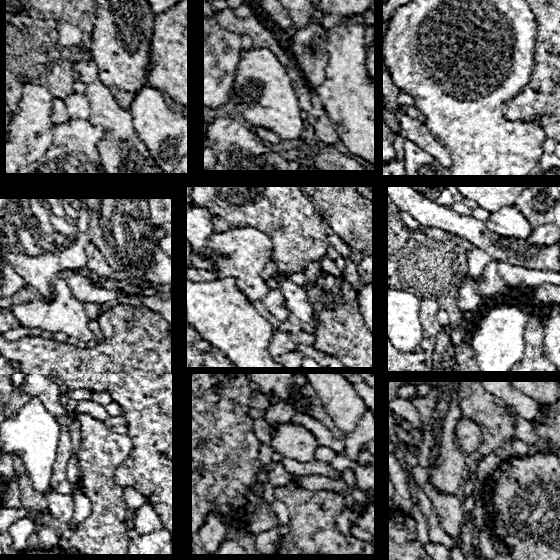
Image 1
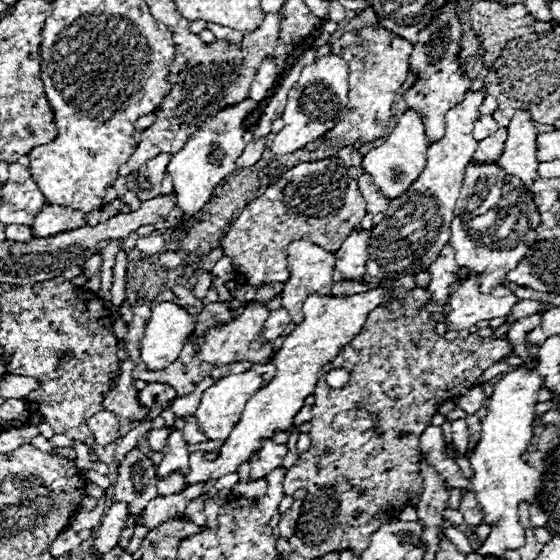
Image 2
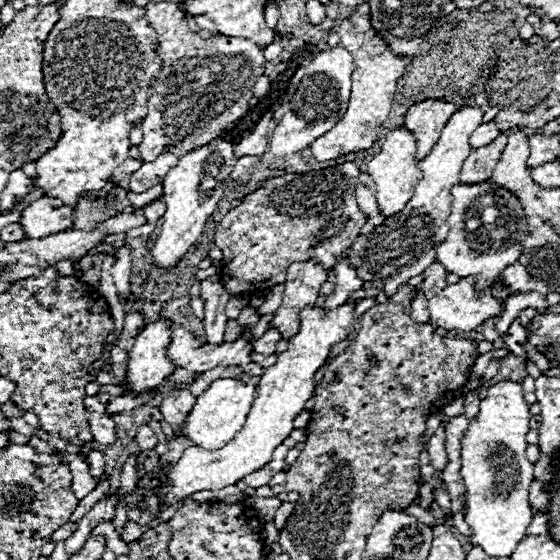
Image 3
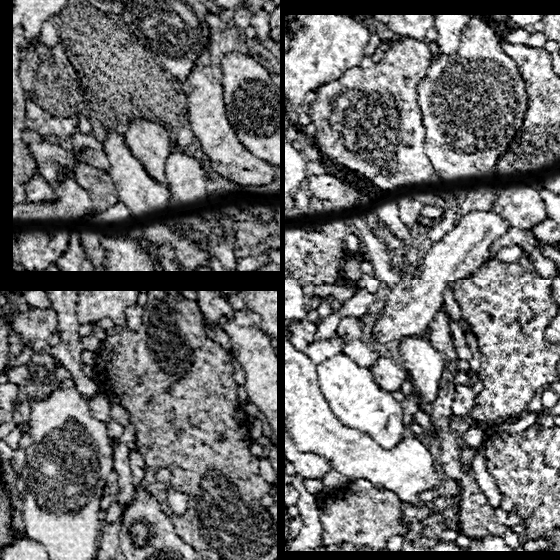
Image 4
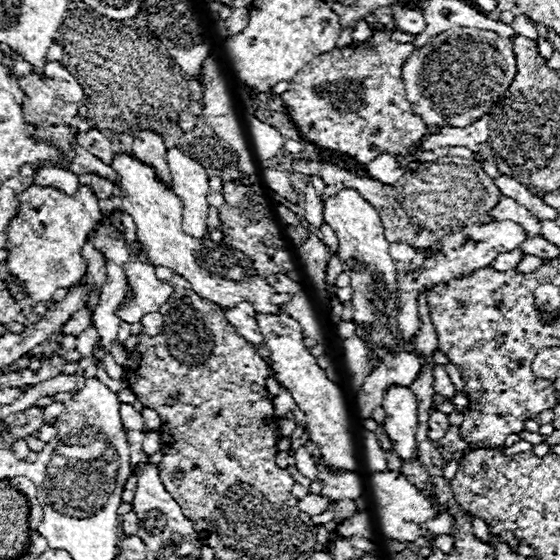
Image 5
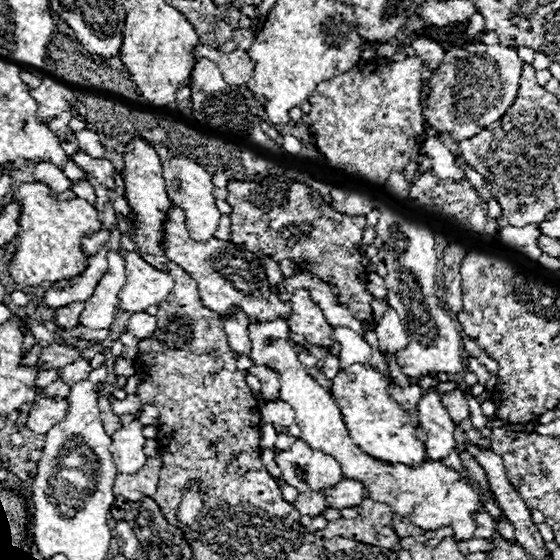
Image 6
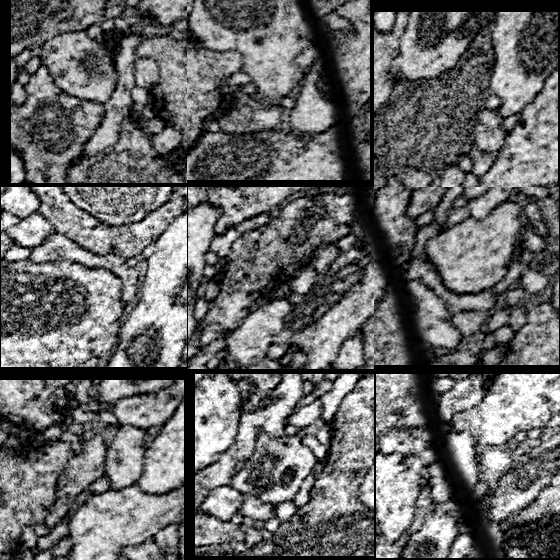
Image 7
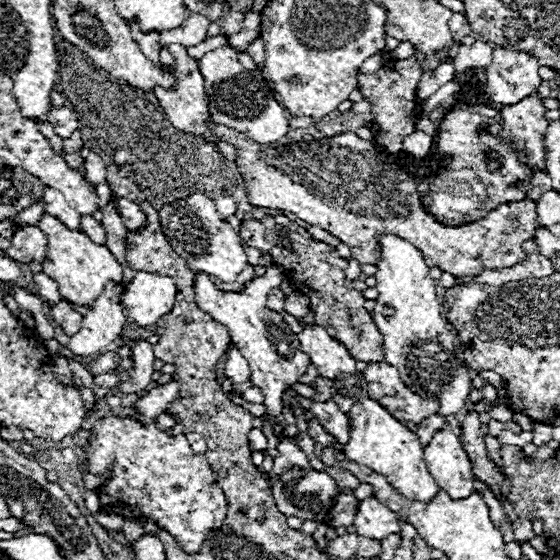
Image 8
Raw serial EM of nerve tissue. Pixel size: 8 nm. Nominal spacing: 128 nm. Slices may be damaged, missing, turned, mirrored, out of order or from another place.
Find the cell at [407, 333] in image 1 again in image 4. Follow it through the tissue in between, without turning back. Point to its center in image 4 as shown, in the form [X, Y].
[425, 362]

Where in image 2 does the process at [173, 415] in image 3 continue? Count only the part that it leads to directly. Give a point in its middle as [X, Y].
[189, 427]

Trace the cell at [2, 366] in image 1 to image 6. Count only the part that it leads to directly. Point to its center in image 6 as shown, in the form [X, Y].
[73, 491]

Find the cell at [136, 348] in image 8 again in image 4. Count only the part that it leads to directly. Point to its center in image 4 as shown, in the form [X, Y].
[134, 316]

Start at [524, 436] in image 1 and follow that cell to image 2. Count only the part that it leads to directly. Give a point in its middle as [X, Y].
[3, 443]

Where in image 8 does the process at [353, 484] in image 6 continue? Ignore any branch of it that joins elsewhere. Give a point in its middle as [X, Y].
[372, 520]

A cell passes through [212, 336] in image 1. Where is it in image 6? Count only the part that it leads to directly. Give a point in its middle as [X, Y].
[433, 496]

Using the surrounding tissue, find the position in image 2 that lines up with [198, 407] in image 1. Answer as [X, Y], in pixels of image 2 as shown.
[366, 413]

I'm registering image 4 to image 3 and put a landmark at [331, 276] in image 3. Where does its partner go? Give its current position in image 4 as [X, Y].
[238, 246]

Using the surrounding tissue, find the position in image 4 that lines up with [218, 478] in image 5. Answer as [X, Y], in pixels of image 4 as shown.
[196, 484]

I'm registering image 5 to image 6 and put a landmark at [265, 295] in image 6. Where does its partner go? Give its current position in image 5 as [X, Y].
[278, 303]

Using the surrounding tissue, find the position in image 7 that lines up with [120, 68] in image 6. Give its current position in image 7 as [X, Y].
[409, 72]

